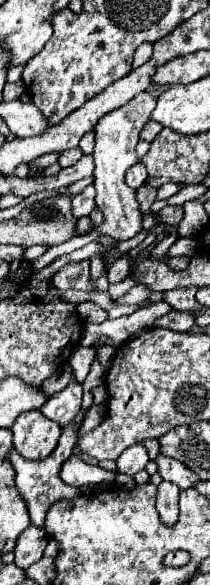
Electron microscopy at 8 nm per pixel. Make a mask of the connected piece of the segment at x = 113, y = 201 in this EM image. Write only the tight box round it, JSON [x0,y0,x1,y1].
[33,92,156,272]

